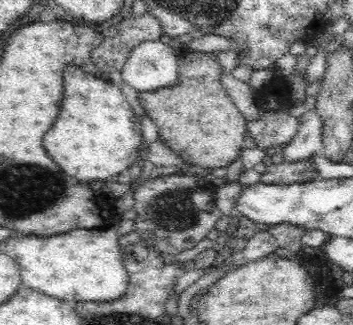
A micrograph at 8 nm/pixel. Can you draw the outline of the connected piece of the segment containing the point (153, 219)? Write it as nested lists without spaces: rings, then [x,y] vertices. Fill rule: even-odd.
[[[183,173],[141,182],[133,193],[137,215],[134,231],[160,253],[175,255],[192,249],[207,238],[223,215],[214,203],[215,190],[206,179]]]

